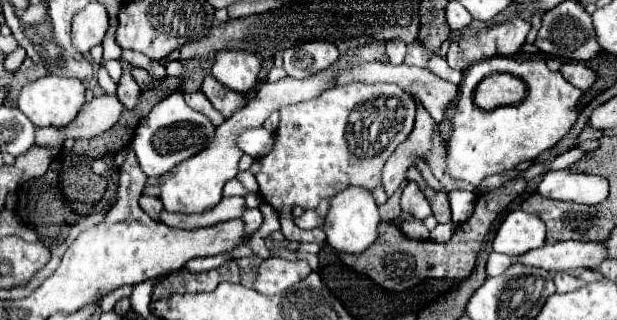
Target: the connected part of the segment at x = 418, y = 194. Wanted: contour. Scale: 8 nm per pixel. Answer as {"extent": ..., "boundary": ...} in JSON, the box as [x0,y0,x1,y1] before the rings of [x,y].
{"extent":[401,182,431,220],"boundary":[[[409,182],[405,186],[401,194],[401,208],[419,220],[425,220],[427,216],[431,216],[431,206],[415,182]]]}

